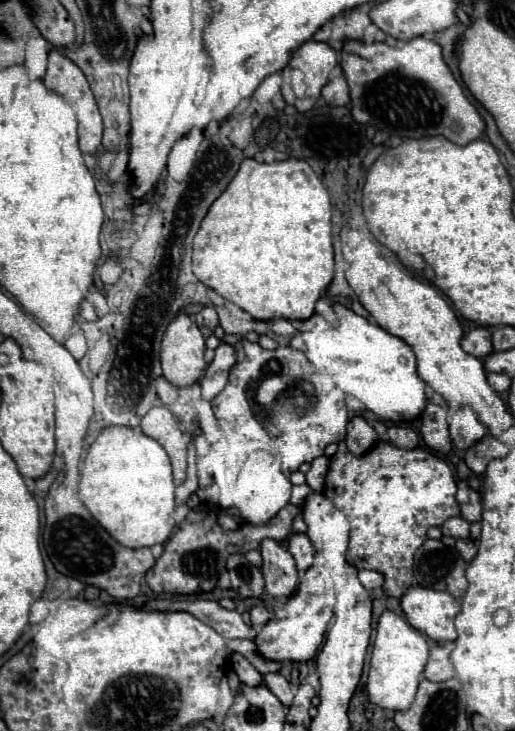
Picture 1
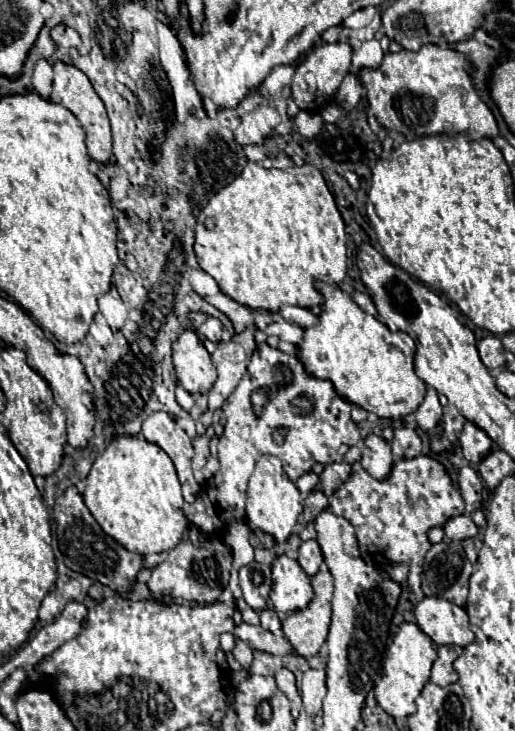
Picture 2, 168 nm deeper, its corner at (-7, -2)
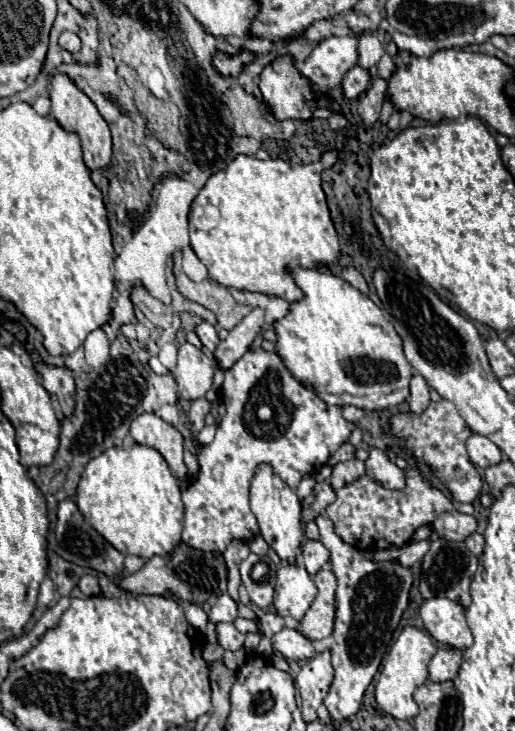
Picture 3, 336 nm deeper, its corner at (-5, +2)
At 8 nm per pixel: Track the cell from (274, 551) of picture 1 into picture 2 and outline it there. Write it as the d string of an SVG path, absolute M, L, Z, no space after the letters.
M285 554L279 556L273 562L271 580L273 580L273 596L269 596L269 600L279 612L301 610L313 598L309 576L303 572L303 568L295 558L289 558Z

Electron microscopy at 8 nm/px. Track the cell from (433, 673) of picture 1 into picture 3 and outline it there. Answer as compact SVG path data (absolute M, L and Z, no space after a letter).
M439 646L437 654L429 662L429 678L433 682L453 680L457 676L457 672L459 672L461 660L463 660L461 650L451 648L451 646Z

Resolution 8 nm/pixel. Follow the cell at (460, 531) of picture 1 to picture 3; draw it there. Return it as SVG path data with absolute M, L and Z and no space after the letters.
M453 510L453 512L441 514L433 522L433 530L439 534L439 538L445 538L445 540L465 540L469 534L477 530L477 520L473 516Z

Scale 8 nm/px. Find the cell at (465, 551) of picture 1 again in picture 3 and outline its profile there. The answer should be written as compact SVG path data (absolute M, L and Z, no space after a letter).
M475 532L475 534L471 534L471 536L465 540L465 544L467 544L467 548L469 548L475 556L481 556L483 546L485 546L485 538Z

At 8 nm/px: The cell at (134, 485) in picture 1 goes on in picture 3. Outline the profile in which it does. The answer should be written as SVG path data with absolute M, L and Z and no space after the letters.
M149 446L109 448L93 458L77 486L77 508L85 522L123 556L167 556L181 542L185 510L181 490L163 456Z

